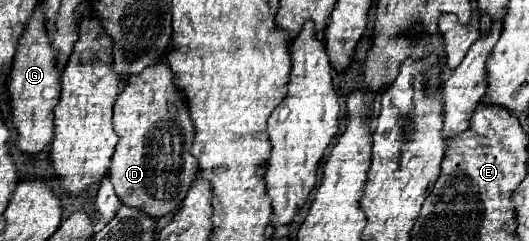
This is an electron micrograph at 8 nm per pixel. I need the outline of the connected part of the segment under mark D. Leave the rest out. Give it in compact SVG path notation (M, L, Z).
M169 48L163 50L155 66L133 74L113 108L113 128L119 134L119 144L111 158L109 178L123 204L141 208L153 218L177 210L199 172L199 162L189 150L195 140L189 104L185 94L177 90L173 70L165 60L167 54Z

